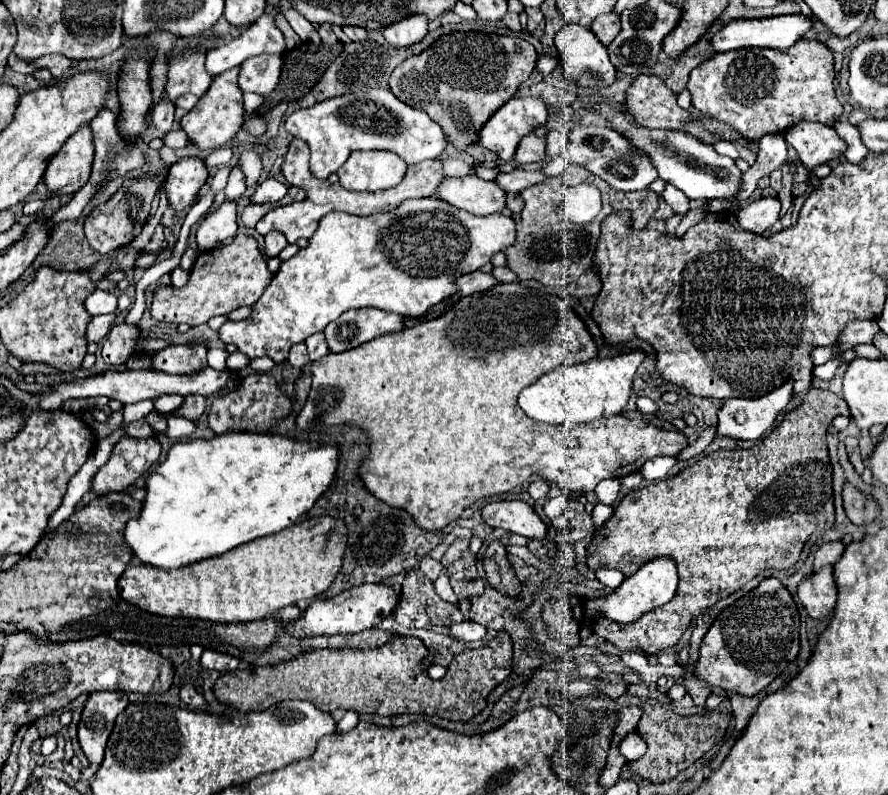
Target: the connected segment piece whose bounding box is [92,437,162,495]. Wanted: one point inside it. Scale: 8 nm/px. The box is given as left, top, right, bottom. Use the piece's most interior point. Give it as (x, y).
(130, 458)

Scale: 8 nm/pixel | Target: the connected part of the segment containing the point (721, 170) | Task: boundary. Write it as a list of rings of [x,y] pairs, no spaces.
[[[598,103],[596,111],[612,121],[612,129],[622,131],[626,137],[632,137],[632,143],[642,149],[644,153],[652,155],[656,161],[658,175],[678,187],[680,191],[686,193],[688,199],[700,199],[700,201],[710,201],[718,197],[728,197],[732,199],[734,193],[738,191],[740,185],[740,169],[736,167],[734,159],[718,155],[710,145],[700,143],[688,133],[682,131],[666,131],[666,129],[648,129],[648,127],[638,127],[626,121],[622,113],[614,113],[608,103]]]

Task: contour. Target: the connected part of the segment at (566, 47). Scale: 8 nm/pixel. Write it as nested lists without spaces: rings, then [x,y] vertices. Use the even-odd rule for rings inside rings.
[[[566,25],[562,31],[554,37],[556,50],[561,67],[564,67],[564,77],[568,81],[574,81],[578,87],[584,89],[602,89],[610,87],[616,81],[616,67],[608,59],[606,47],[600,43],[600,39],[588,29],[580,25]]]

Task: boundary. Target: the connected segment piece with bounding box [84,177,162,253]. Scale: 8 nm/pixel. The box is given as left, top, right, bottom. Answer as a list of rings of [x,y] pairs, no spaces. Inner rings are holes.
[[[148,177],[146,181],[128,179],[128,181],[124,181],[124,187],[116,195],[112,195],[104,205],[96,207],[86,217],[86,223],[84,223],[86,239],[92,243],[92,249],[96,253],[110,253],[122,245],[132,243],[134,237],[140,235],[142,225],[146,223],[146,219],[150,215],[150,203],[160,185],[162,185],[160,177]]]

